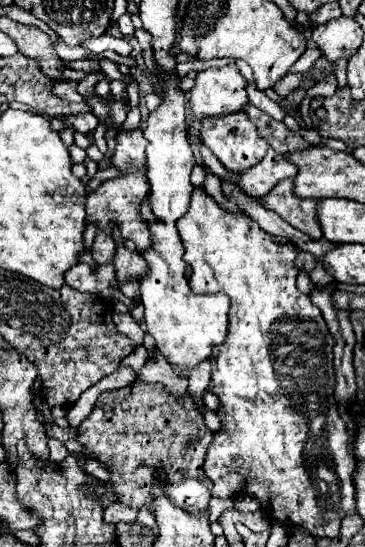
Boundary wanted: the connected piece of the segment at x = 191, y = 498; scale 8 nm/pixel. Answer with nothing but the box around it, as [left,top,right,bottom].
[75,380,213,516]

